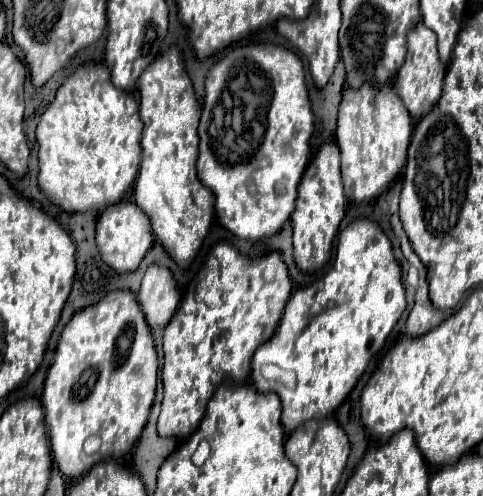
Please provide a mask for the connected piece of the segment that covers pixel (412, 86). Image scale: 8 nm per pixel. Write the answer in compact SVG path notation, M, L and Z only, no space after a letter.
M419 24L417 28L413 28L409 32L407 60L399 68L395 82L393 82L395 90L399 92L399 98L405 102L405 108L409 110L409 114L415 120L425 116L425 112L431 112L431 108L435 108L435 100L439 100L439 96L443 92L443 88L441 88L443 78L445 78L445 66L441 64L439 54L437 54L437 36L425 24Z

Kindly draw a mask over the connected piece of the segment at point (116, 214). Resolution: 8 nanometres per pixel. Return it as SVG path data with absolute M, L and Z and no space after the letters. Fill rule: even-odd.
M125 198L119 204L113 204L105 212L101 212L97 220L97 248L103 262L107 262L115 272L133 272L141 264L147 250L153 246L153 234L149 230L149 218L141 212L141 208L131 200Z

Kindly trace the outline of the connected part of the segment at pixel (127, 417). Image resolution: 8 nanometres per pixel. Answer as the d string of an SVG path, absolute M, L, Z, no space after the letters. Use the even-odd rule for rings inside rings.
M129 290L109 292L95 306L79 310L69 324L63 328L55 362L47 372L43 386L43 408L45 424L51 440L51 452L57 468L67 480L79 480L85 476L99 460L105 458L123 458L129 456L135 448L155 400L157 386L157 352L151 330L145 322L145 316L135 300L135 294ZM87 438L101 438L101 450L97 454L85 452Z

